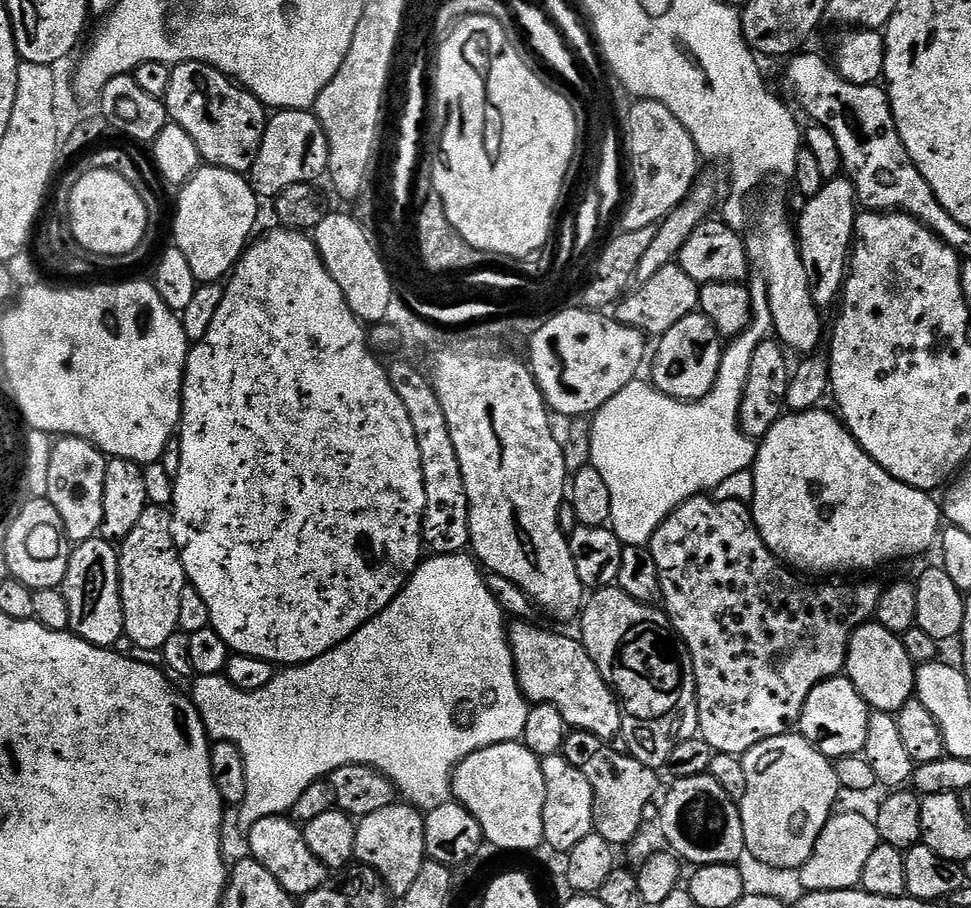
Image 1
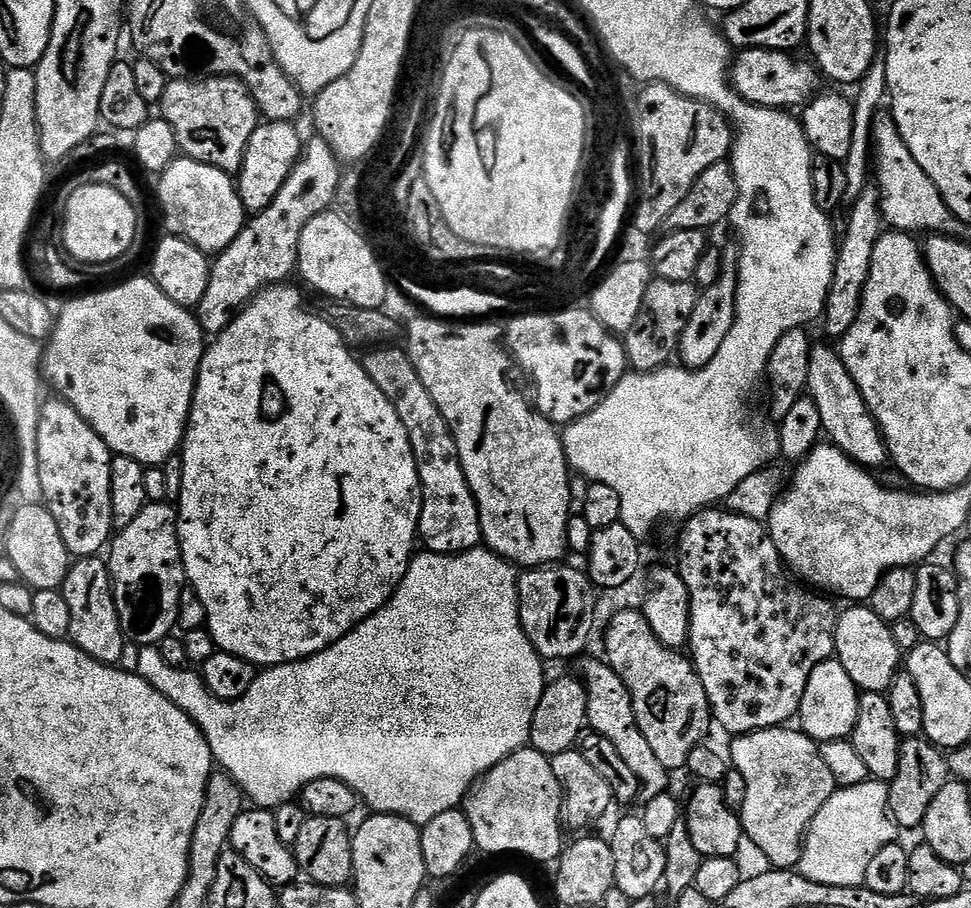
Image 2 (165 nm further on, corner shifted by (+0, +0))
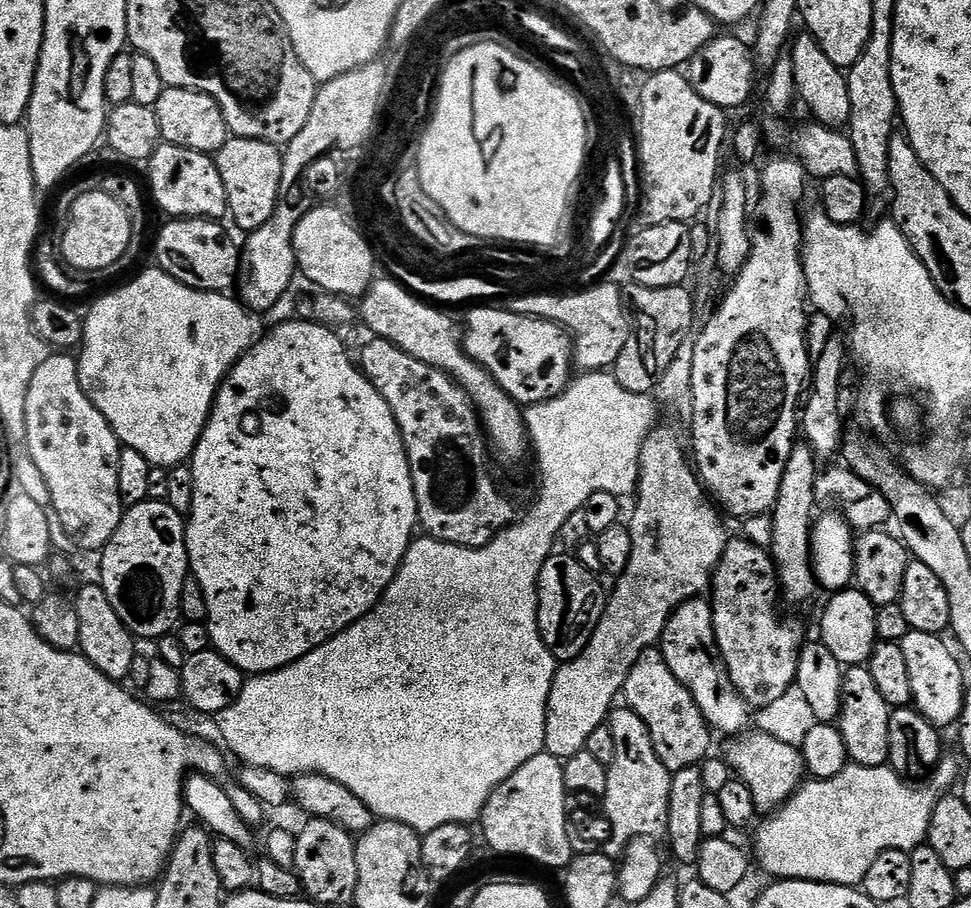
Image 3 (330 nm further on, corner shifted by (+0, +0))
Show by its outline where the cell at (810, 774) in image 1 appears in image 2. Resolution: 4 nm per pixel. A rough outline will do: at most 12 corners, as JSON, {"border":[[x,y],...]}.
{"border":[[784,726],[735,737],[744,835],[795,869],[836,792],[817,741]]}

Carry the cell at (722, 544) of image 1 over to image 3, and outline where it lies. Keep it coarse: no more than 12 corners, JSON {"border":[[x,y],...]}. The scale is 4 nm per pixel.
{"border":[[732,538],[710,585],[723,671],[745,704],[795,685],[806,640],[776,613],[769,553]]}

